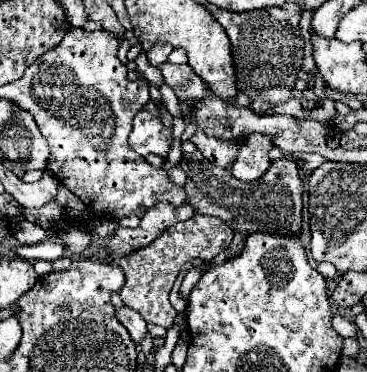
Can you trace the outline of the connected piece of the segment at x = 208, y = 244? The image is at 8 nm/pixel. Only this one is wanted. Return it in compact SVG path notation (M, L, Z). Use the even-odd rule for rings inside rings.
M194 215L188 221L168 227L148 247L142 247L142 249L118 259L118 267L126 275L126 283L120 289L120 297L122 297L124 305L138 311L146 323L154 323L154 325L170 329L178 313L172 303L168 301L168 293L170 293L178 273L182 271L184 263L190 259L204 259L204 261L214 259L220 253L220 249L224 251L232 243L232 235L234 235L234 231L222 219Z

